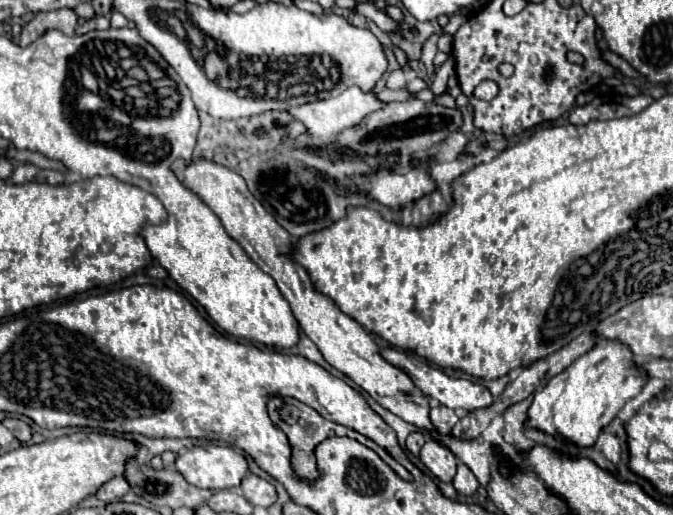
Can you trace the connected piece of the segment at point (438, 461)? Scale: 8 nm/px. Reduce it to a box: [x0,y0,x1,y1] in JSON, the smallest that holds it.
[420,440,456,482]

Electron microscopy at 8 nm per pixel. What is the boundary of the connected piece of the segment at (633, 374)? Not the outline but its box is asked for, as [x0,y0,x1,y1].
[526,338,646,448]

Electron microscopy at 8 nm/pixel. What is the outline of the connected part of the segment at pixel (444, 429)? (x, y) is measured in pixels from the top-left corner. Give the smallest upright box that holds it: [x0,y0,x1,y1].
[430,406,458,434]

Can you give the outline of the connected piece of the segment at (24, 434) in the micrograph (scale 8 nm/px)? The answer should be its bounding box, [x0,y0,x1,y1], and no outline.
[2,418,32,442]

